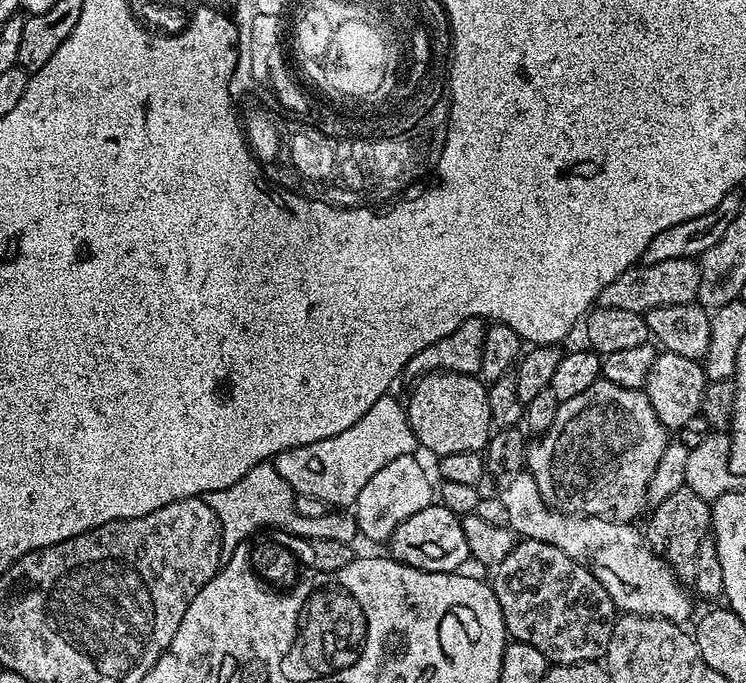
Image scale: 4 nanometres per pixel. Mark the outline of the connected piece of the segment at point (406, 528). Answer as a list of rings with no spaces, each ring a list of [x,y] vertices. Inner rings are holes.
[[[433,502],[430,506],[426,506],[426,510],[410,514],[410,518],[406,518],[406,522],[402,522],[394,530],[392,539],[387,541],[387,551],[393,560],[423,572],[459,573],[463,569],[460,567],[470,560],[466,534],[460,522],[461,517],[455,516],[449,508],[439,502]]]

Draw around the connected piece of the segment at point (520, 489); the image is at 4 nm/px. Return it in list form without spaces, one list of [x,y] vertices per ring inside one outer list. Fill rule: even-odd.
[[[527,470],[507,477],[505,484],[508,485],[502,490],[499,489],[498,495],[509,514],[507,527],[511,528],[517,537],[526,540],[537,539],[538,542],[556,546],[565,551],[575,562],[588,568],[594,578],[601,582],[603,589],[610,594],[610,598],[613,599],[616,608],[621,613],[633,616],[657,616],[681,626],[687,625],[688,619],[690,619],[689,621],[693,619],[693,593],[691,591],[684,592],[685,585],[676,577],[670,565],[652,549],[648,544],[647,535],[641,529],[639,532],[635,523],[619,524],[597,516],[581,518],[575,514],[565,514],[555,508],[550,508],[538,490],[538,482],[534,482],[534,478]]]

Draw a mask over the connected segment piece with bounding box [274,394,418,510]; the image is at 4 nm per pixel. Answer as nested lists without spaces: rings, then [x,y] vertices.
[[[389,394],[378,398],[378,402],[374,402],[374,406],[370,406],[370,410],[366,410],[366,414],[362,414],[354,426],[342,430],[342,434],[334,434],[334,438],[322,438],[322,442],[310,442],[306,446],[279,452],[274,458],[278,474],[292,487],[293,492],[309,495],[327,506],[344,510],[355,505],[358,494],[362,494],[362,486],[366,486],[366,482],[370,482],[370,478],[374,478],[382,466],[394,462],[394,458],[410,456],[417,451],[416,435],[414,430],[410,430],[405,405],[401,401],[399,404],[394,396]]]

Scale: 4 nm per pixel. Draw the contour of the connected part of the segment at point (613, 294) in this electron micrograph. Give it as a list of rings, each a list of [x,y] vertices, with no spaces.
[[[674,258],[657,264],[637,263],[628,268],[610,286],[600,292],[599,307],[614,310],[634,310],[641,314],[654,310],[658,306],[671,304],[690,304],[696,300],[698,282],[700,281],[700,266],[692,258]]]

